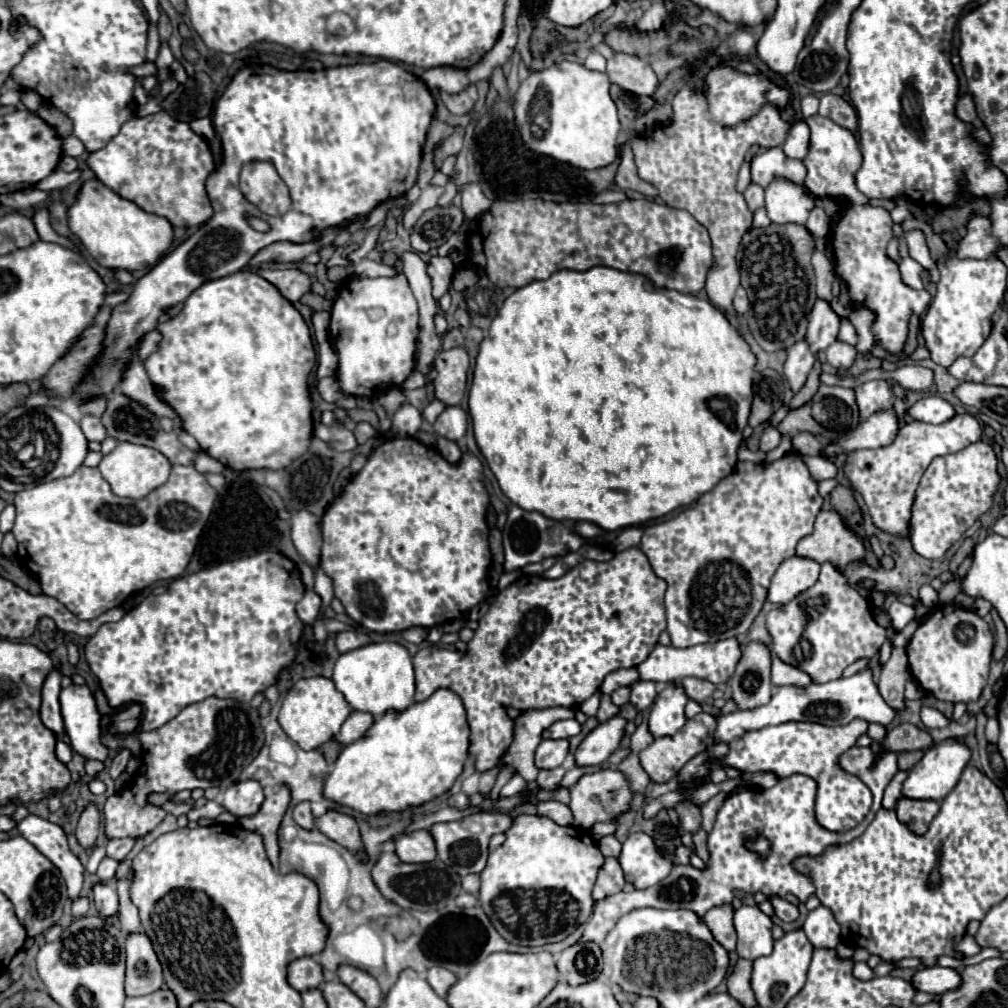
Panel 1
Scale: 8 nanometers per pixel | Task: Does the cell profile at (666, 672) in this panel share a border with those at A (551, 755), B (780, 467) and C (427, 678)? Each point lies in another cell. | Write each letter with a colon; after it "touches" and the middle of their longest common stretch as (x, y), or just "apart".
A: apart
B: touches (702, 642)
C: touches (646, 656)

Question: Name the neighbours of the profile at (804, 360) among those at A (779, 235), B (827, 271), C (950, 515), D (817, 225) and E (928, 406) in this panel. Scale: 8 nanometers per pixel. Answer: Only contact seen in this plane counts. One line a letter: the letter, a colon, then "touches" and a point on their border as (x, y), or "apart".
A: touches (795, 342)
B: apart
C: apart
D: apart
E: apart

